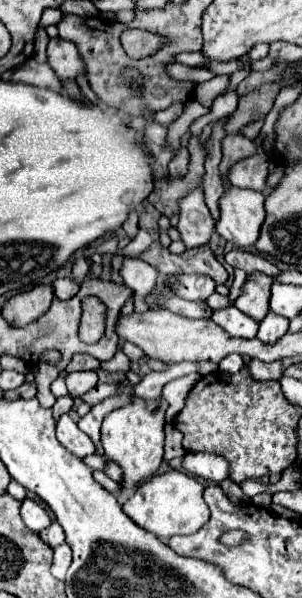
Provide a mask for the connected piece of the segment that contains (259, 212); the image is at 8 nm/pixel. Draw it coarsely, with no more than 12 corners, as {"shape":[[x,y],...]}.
{"shape":[[230,186],[216,232],[252,246],[264,222],[264,194]]}

